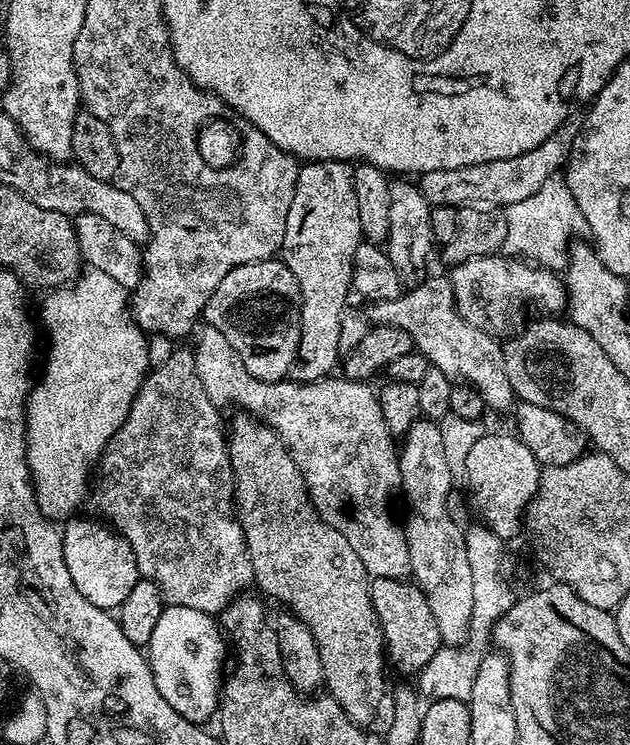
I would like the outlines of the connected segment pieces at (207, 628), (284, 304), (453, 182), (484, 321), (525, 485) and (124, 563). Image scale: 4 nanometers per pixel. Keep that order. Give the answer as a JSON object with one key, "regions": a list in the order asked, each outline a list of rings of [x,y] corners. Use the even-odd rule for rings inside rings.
{"regions":[[[[173,604],[162,610],[162,618],[158,618],[146,649],[158,694],[162,694],[182,718],[199,725],[217,715],[222,681],[226,675],[224,655],[227,652],[229,655],[229,645],[213,613]]],[[[283,259],[259,260],[230,270],[210,294],[202,316],[234,346],[254,378],[283,380],[291,373],[300,345],[300,287]]],[[[569,118],[562,127],[542,146],[526,150],[515,158],[494,159],[492,162],[475,163],[474,166],[458,167],[456,170],[430,170],[419,177],[418,183],[422,194],[433,207],[450,205],[455,208],[483,206],[505,208],[532,196],[543,187],[551,174],[557,173],[568,159],[574,138],[580,132],[581,121]]],[[[505,254],[462,262],[451,269],[450,279],[460,316],[497,338],[511,338],[524,327],[524,307],[533,308],[536,314],[560,314],[568,306],[568,290],[555,271]]],[[[486,432],[470,446],[462,472],[468,480],[470,500],[479,514],[477,517],[487,525],[492,533],[498,534],[505,540],[511,540],[519,531],[523,531],[528,504],[532,500],[533,494],[537,492],[541,471],[541,465],[534,458],[534,454],[531,454],[526,445],[513,433],[492,434],[492,432]]],[[[73,518],[63,525],[62,539],[66,570],[74,578],[74,586],[90,603],[105,610],[119,609],[120,603],[134,590],[136,581],[141,579],[134,558],[134,550],[128,541],[107,523],[95,524],[92,520]]]]}

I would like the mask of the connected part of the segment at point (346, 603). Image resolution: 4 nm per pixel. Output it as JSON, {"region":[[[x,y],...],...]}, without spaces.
{"region":[[[236,414],[232,424],[230,420],[230,431],[227,433],[228,438],[228,457],[230,458],[230,466],[232,467],[232,482],[234,485],[234,503],[236,506],[236,515],[240,518],[240,525],[244,530],[244,537],[250,554],[250,562],[252,563],[252,575],[254,577],[255,587],[265,597],[273,596],[280,604],[285,604],[285,609],[290,610],[291,615],[297,616],[308,627],[310,634],[314,634],[314,642],[318,644],[318,654],[322,654],[322,674],[324,675],[324,688],[327,695],[332,696],[342,706],[342,710],[346,710],[348,717],[356,724],[368,726],[372,719],[376,716],[376,711],[380,708],[380,703],[385,703],[386,692],[384,696],[384,664],[386,668],[386,645],[384,643],[384,635],[380,629],[380,623],[376,617],[376,611],[372,605],[372,589],[370,587],[370,577],[367,570],[362,566],[362,558],[358,558],[358,554],[354,554],[354,546],[350,546],[350,542],[346,542],[346,538],[338,530],[334,530],[334,526],[330,526],[324,521],[323,516],[316,511],[312,500],[308,497],[308,487],[302,478],[302,474],[298,470],[298,466],[294,462],[294,458],[288,453],[288,448],[282,442],[282,438],[277,432],[264,424],[261,420],[257,420],[254,416],[247,414]]]}

